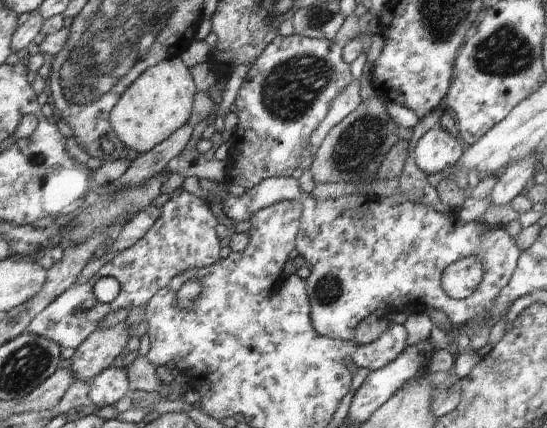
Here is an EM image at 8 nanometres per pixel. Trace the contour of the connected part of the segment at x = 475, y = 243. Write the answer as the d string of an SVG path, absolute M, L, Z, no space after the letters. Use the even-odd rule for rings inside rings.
M291 177L269 178L259 186L245 191L242 196L227 196L223 202L222 211L225 216L234 222L249 221L253 214L263 208L272 206L276 201L293 201L303 204L301 227L296 238L296 250L306 264L313 268L311 276L306 279L310 299L313 327L325 337L351 341L353 329L373 310L384 309L388 312L405 310L410 307L412 312L426 312L439 310L443 312L452 326L463 326L469 320L483 316L491 306L493 298L501 294L513 275L520 252L515 247L503 227L481 228L479 222L461 222L456 211L449 214L435 212L432 206L414 204L405 196L398 193L394 196L381 196L365 193L353 194L337 199L319 200L311 194L303 192L298 180ZM465 256L477 256L481 262L483 274L481 282L473 294L467 298L451 299L443 294L440 288L440 275L445 269Z

